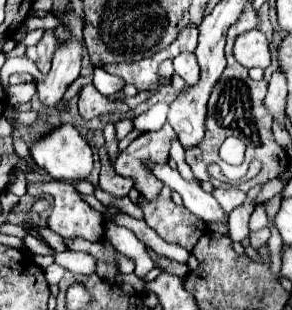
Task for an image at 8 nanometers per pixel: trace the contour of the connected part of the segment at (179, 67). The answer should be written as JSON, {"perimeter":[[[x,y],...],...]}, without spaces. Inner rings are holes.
{"perimeter":[[[194,53],[178,55],[174,59],[174,73],[180,75],[188,87],[194,87],[200,81],[200,67],[198,67],[196,55]]]}

